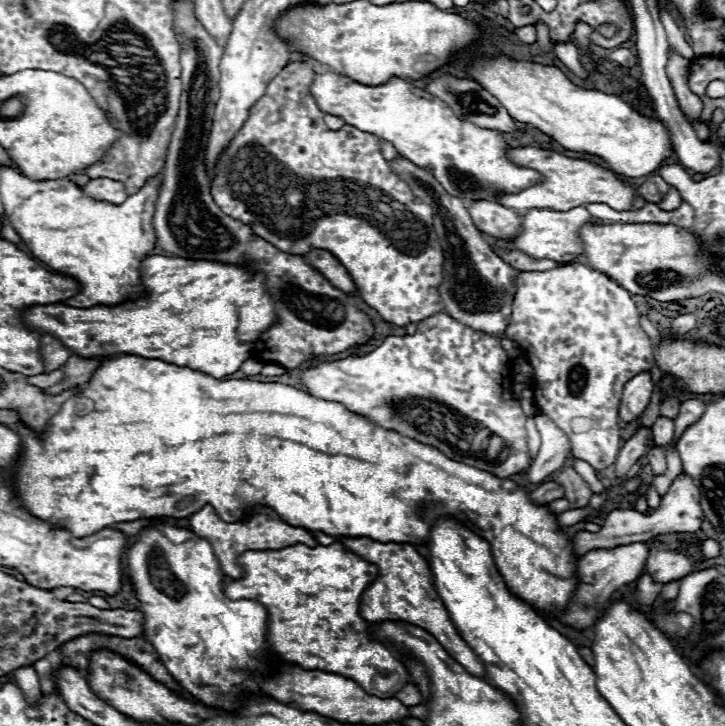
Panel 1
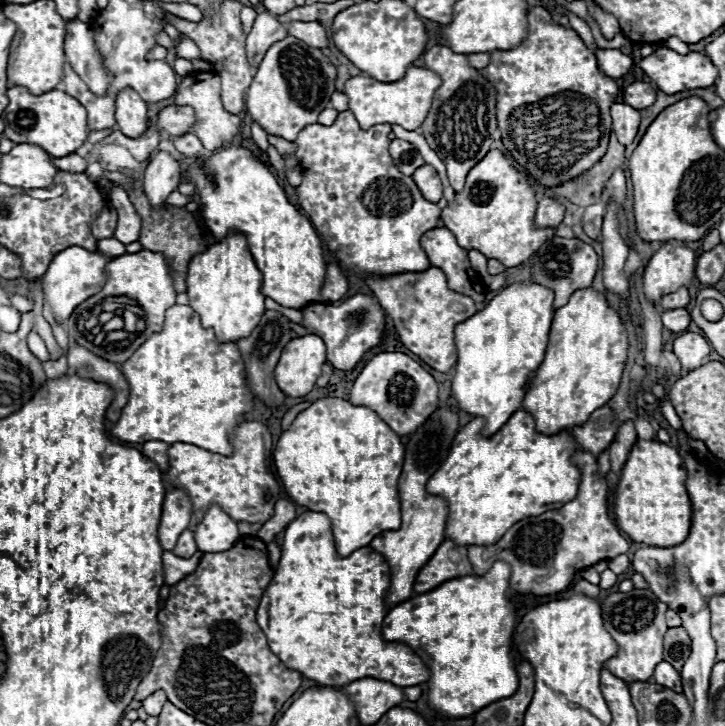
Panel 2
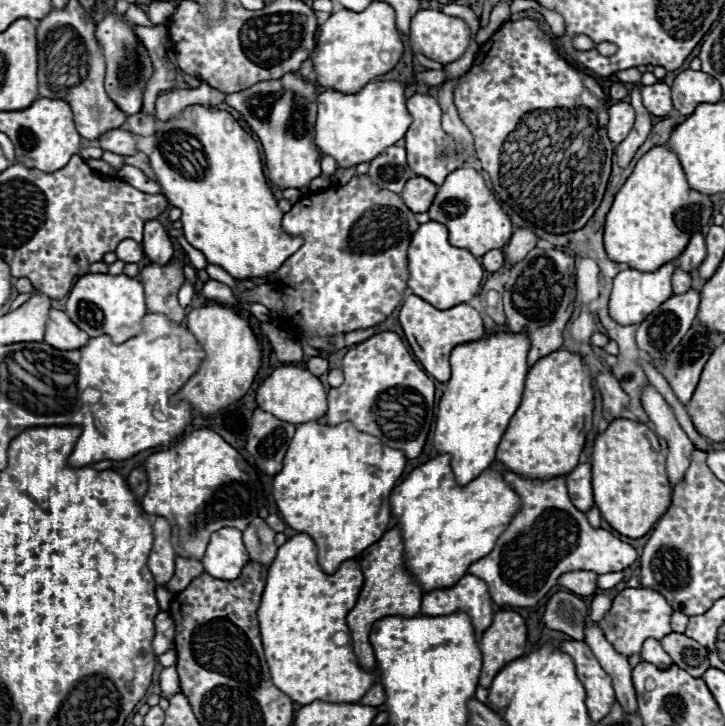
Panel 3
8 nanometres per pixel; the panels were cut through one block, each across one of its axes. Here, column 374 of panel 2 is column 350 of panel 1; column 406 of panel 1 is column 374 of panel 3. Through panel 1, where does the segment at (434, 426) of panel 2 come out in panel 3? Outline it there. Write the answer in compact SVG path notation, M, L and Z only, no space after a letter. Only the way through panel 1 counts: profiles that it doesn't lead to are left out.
M392 528L388 530L382 540L378 540L376 544L372 544L370 548L366 548L360 556L360 564L362 564L362 572L364 572L364 586L362 592L358 596L356 606L348 612L346 622L348 628L352 632L352 648L354 654L358 658L360 668L364 670L374 670L376 668L376 658L374 658L374 650L368 642L368 632L370 626L386 616L400 616L400 618L412 618L420 612L420 600L422 600L422 590L418 588L418 584L414 584L412 576L404 570L404 546L402 546L402 538L400 538L400 528Z

